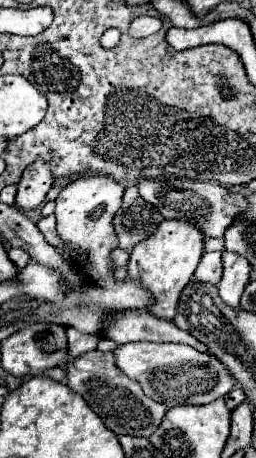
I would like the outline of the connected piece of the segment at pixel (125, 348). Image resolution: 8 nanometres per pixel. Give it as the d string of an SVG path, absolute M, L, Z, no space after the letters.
M125 343L115 353L117 367L131 379L135 379L143 393L167 407L177 405L207 405L235 387L235 379L229 375L227 367L213 355L201 353L189 345L177 343Z

